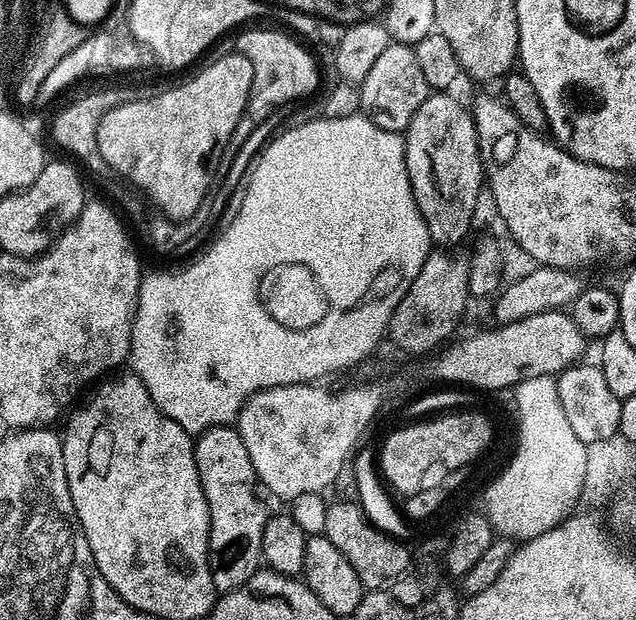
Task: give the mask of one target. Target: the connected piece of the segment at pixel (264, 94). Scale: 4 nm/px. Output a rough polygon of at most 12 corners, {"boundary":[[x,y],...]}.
{"boundary":[[254,27],[237,54],[252,89],[224,149],[237,155],[285,103],[318,87],[318,67],[293,34]]}

